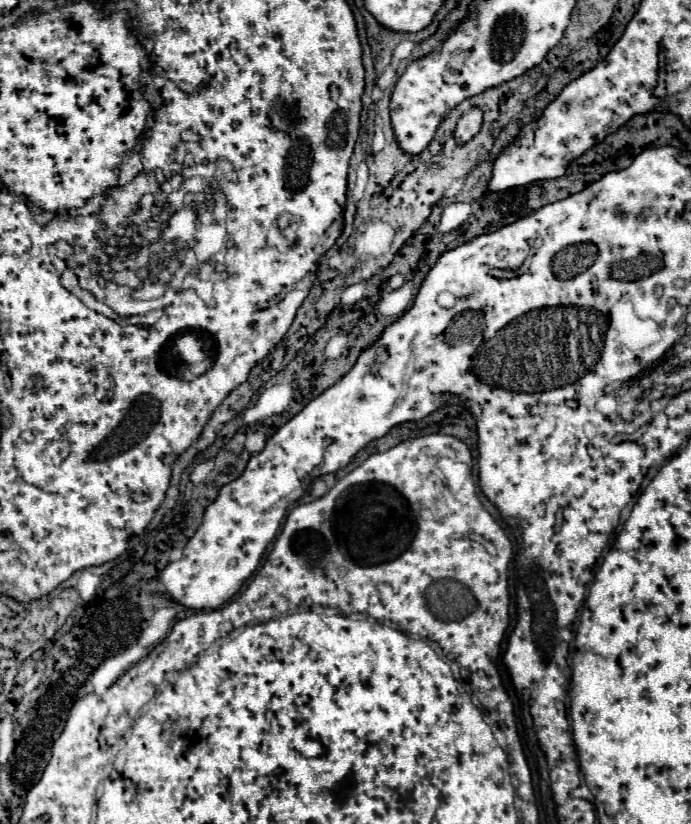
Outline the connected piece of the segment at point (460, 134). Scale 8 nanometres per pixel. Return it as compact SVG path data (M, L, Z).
M472 108L468 114L464 114L464 116L458 120L458 126L456 126L456 130L454 130L456 142L458 142L458 144L470 142L470 140L480 132L480 126L482 126L480 108Z

